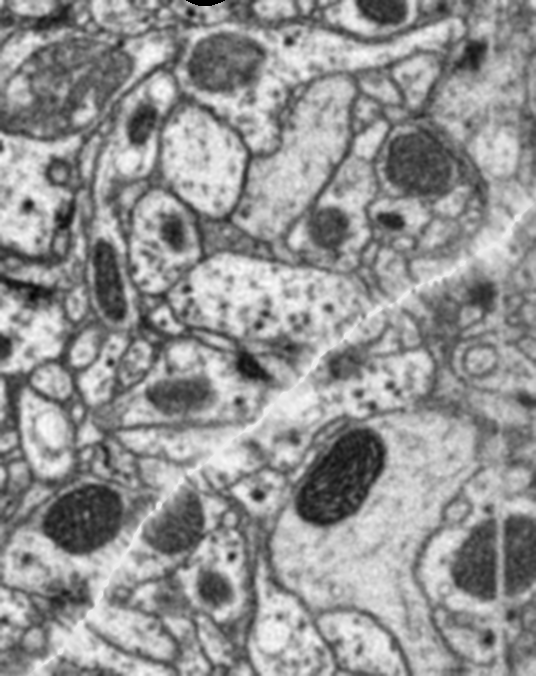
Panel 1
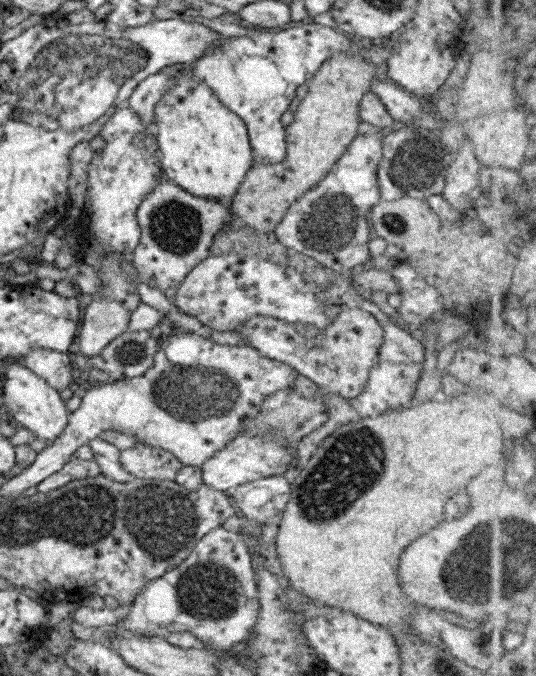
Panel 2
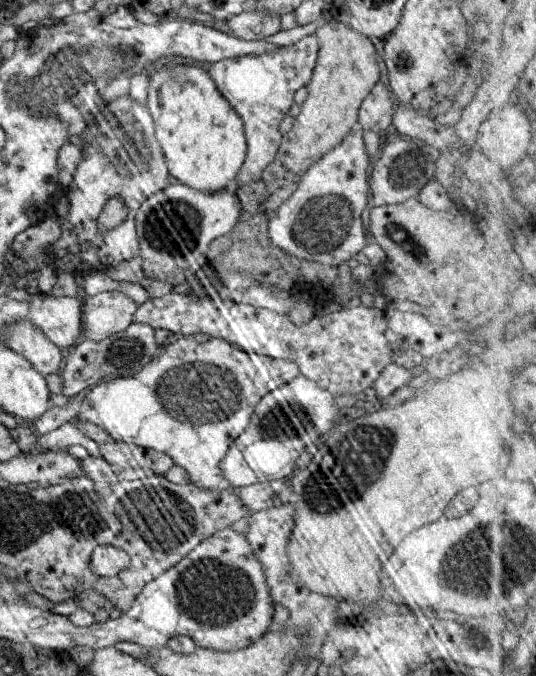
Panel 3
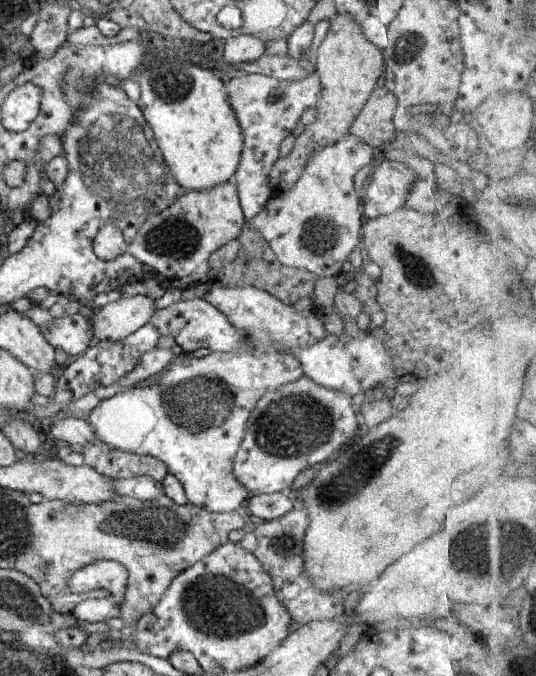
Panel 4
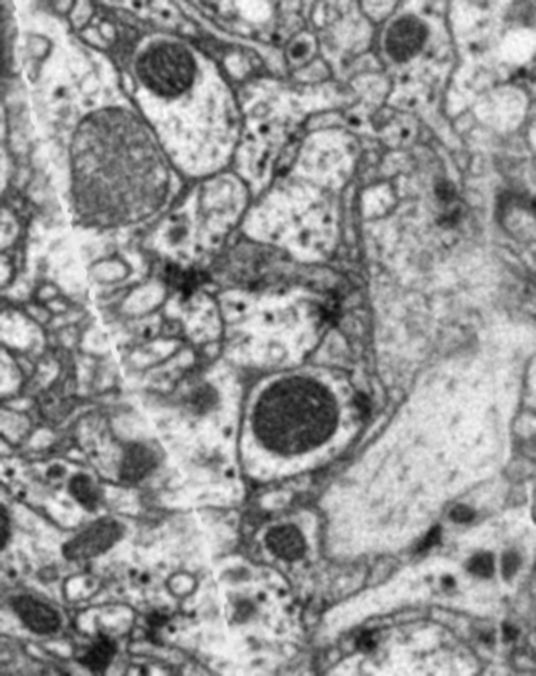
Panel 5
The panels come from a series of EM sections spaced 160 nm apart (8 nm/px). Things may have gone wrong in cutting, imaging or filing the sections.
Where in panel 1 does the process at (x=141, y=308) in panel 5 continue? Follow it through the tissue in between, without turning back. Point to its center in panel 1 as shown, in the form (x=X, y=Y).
(x=83, y=352)

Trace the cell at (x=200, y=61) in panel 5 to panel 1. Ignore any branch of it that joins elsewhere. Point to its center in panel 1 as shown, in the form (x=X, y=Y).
(x=203, y=158)

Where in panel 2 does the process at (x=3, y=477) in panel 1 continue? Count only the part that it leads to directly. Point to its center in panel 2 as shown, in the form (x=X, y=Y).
(x=0, y=453)

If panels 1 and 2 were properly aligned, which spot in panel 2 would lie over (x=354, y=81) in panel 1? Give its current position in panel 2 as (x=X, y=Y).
(x=358, y=77)

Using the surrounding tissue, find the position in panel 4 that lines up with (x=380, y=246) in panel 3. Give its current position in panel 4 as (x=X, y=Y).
(x=381, y=257)

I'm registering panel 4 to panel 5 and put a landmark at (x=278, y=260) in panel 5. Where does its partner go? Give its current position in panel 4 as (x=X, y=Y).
(x=277, y=265)

